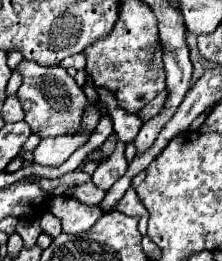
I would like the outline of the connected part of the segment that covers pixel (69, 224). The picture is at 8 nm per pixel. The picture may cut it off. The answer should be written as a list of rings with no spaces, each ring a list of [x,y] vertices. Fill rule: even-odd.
[[[61,195],[51,199],[49,211],[61,219],[63,231],[71,235],[85,233],[103,215],[99,205],[85,205],[77,199],[65,199]]]

